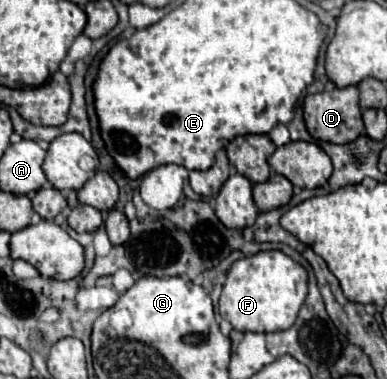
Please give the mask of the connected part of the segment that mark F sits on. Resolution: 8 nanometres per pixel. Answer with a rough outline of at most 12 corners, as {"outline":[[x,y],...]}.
{"outline":[[280,250],[230,266],[218,312],[234,330],[294,324],[308,274]]}

